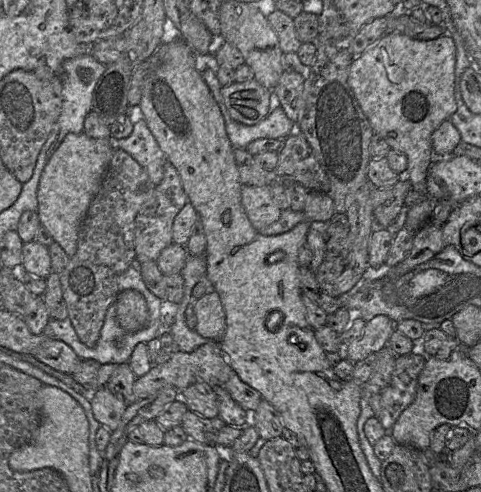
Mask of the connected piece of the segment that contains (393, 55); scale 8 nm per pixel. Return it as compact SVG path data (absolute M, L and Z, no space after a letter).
M387 32L365 52L356 56L349 69L348 84L374 133L383 137L392 149L406 156L405 176L412 188L423 194L427 194L426 178L435 156L431 146L431 135L457 110L454 93L455 64L456 46L449 34L444 33L431 40L420 40L399 32Z

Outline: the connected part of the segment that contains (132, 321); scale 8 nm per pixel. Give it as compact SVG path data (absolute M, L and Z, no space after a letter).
M137 290L118 294L116 303L117 321L127 333L136 333L149 324L150 314L144 296Z

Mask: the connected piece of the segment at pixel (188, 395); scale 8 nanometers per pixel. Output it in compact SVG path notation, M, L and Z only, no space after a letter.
M197 382L188 386L180 393L180 399L186 404L188 410L207 419L219 415L217 396L213 387L205 382Z

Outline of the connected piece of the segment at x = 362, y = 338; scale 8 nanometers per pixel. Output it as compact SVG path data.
M377 315L367 321L362 333L345 349L344 356L353 363L365 359L372 353L381 351L387 346L396 323L385 315Z

